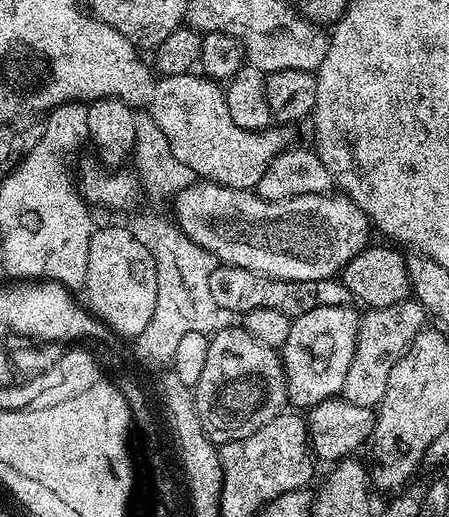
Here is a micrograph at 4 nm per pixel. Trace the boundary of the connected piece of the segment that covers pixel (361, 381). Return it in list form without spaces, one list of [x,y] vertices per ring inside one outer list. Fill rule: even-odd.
[[[414,298],[402,299],[397,305],[377,307],[366,312],[359,321],[359,336],[355,346],[355,356],[349,365],[349,373],[345,377],[342,398],[353,405],[374,408],[382,403],[385,389],[389,385],[389,373],[393,373],[393,365],[411,347],[411,342],[424,330],[429,316],[420,303]]]

